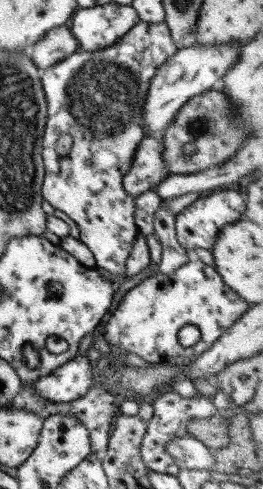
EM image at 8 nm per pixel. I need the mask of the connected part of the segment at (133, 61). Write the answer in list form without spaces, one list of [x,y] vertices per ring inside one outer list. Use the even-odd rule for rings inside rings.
[[[142,21],[137,22],[133,29],[129,29],[118,42],[115,42],[113,46],[105,48],[103,50],[95,50],[95,52],[83,52],[76,51],[69,56],[65,56],[61,62],[57,62],[39,70],[43,72],[43,78],[41,78],[41,84],[43,84],[43,94],[46,100],[46,122],[41,135],[41,158],[42,165],[44,166],[44,177],[42,180],[41,196],[42,200],[45,200],[47,204],[53,206],[55,210],[61,210],[63,214],[66,214],[75,222],[79,231],[79,240],[85,244],[85,246],[91,251],[95,266],[101,267],[105,272],[114,274],[114,277],[125,278],[126,268],[125,260],[130,256],[130,250],[132,249],[133,241],[136,235],[139,233],[138,228],[134,223],[134,198],[129,196],[122,187],[122,178],[127,174],[129,167],[131,166],[134,150],[137,148],[141,139],[145,136],[143,128],[141,128],[141,116],[143,116],[143,107],[146,101],[147,91],[149,83],[156,73],[156,68],[165,63],[177,50],[177,44],[171,41],[171,37],[167,26],[164,22],[161,23],[145,23]]]

